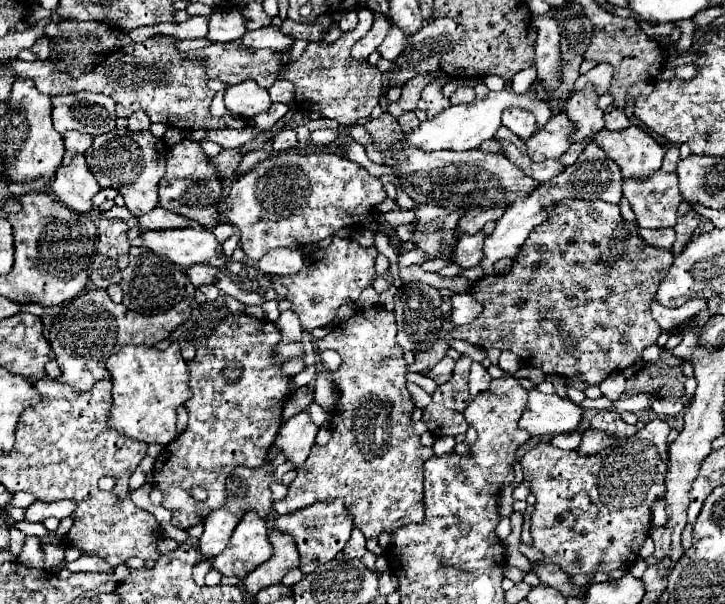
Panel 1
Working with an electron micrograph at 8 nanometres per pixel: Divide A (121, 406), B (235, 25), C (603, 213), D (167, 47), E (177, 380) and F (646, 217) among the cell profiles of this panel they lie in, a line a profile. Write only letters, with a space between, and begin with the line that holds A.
A E
B
C
D
F

